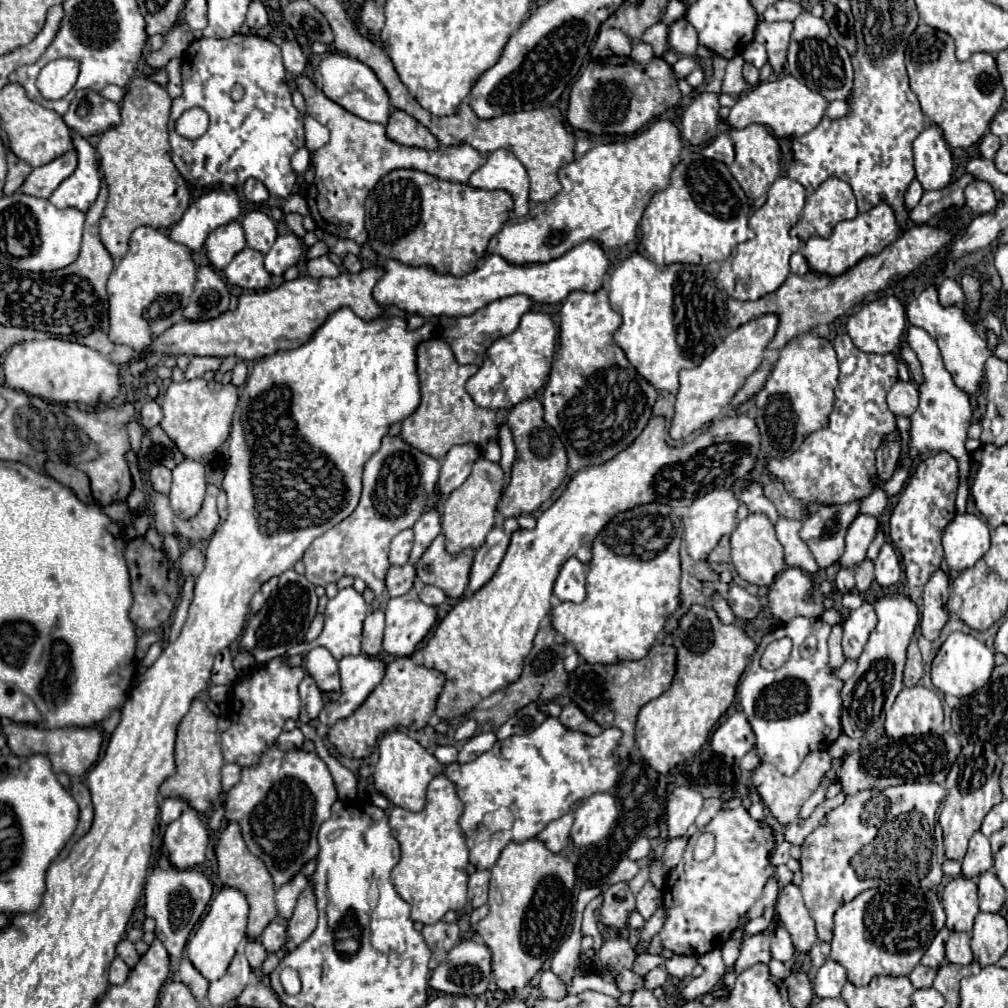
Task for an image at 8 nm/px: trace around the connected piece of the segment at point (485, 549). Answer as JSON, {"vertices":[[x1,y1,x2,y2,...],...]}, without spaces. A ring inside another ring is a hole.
{"vertices":[[495,526,489,532,487,542,475,554,473,568,471,568,471,580,469,580,471,592,477,592,483,584,487,584,493,578,493,574,497,572,505,556,507,546,509,546,509,534,505,534,501,526]]}

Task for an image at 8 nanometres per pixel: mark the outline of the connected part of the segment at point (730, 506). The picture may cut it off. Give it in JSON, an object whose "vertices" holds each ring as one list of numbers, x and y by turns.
{"vertices":[[713,490,689,506,687,516,683,518,683,526,685,526,687,552,693,560,705,560,709,556,709,552,719,544,719,540,723,536,729,536,735,530,737,508,739,508,739,500,729,490]]}

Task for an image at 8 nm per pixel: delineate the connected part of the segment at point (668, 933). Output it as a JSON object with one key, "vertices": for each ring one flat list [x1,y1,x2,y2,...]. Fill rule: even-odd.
{"vertices":[[743,806,721,810,703,830,695,832,687,842,683,860,675,870,671,870,667,886,663,888,665,912,667,912,667,920,659,934,663,946,673,954,685,954,685,956,703,956,709,950,719,948,733,934,743,914,761,898,765,882,775,874,775,868,769,864,771,850,773,850,773,834,765,830,757,820,753,820],[703,832,711,832,715,836,715,852,705,862,697,862,693,860,693,846,695,838]]}

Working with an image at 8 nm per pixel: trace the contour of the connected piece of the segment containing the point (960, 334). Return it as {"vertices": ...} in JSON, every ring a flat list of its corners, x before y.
{"vertices":[[929,286,907,306,907,318,913,326,923,328,925,332,929,332,931,338,937,340,945,368,951,372,955,384,959,384,959,388,963,388,971,396,971,400,975,400,977,386,983,378,983,366,985,360,991,356,991,350,987,346,987,340,977,334,973,320,967,316,967,312,959,306,943,306,939,302,937,288]]}

